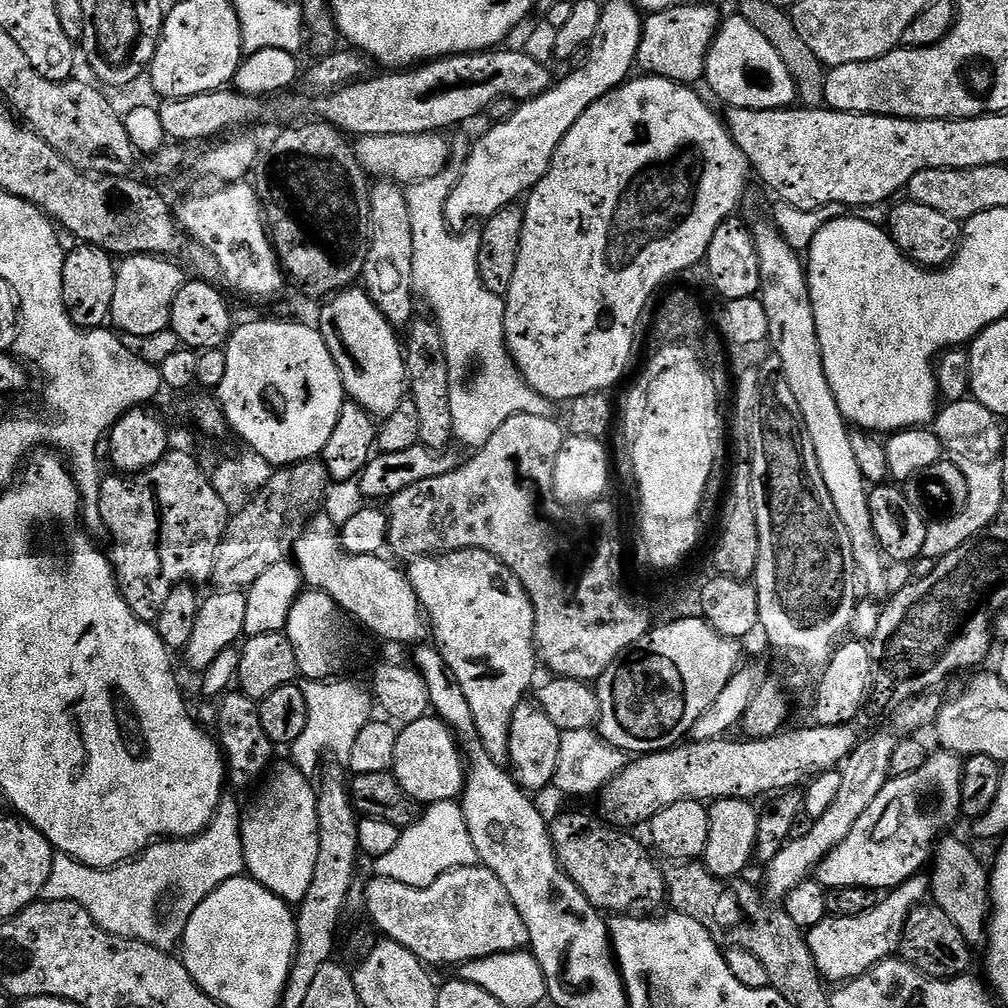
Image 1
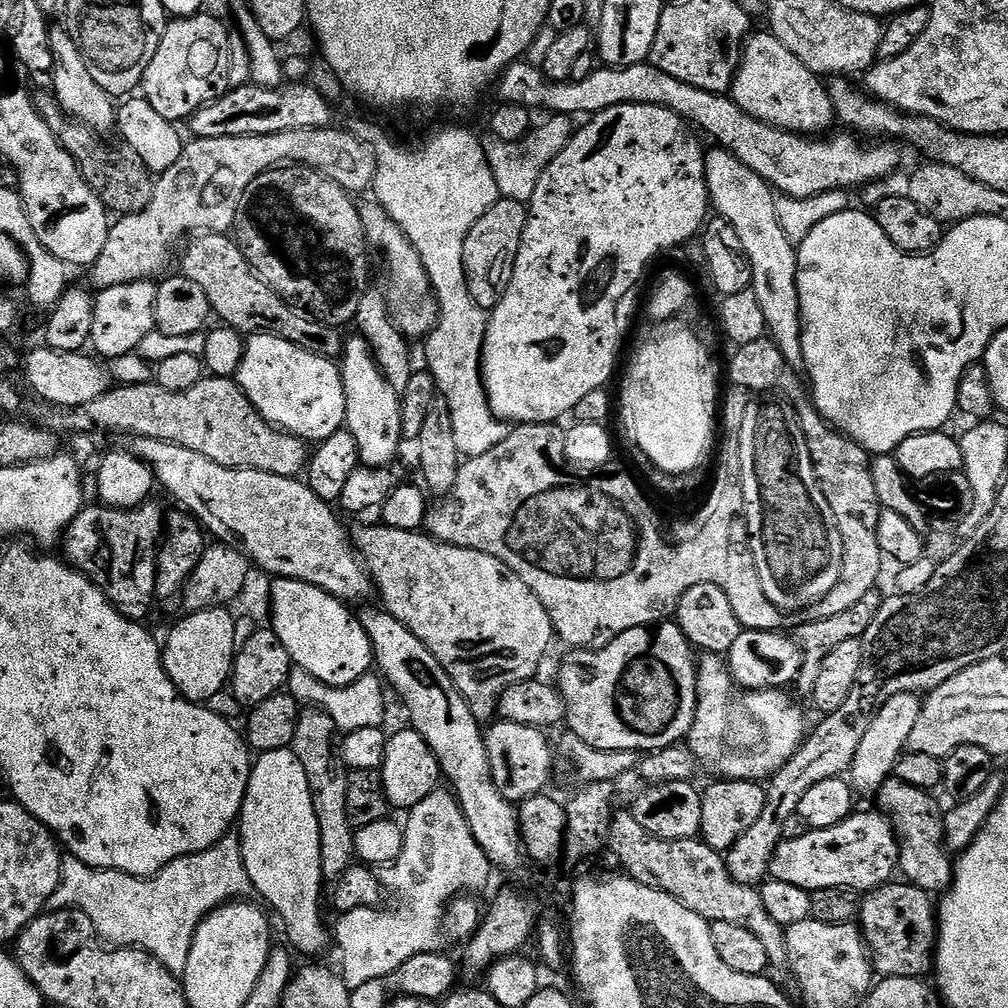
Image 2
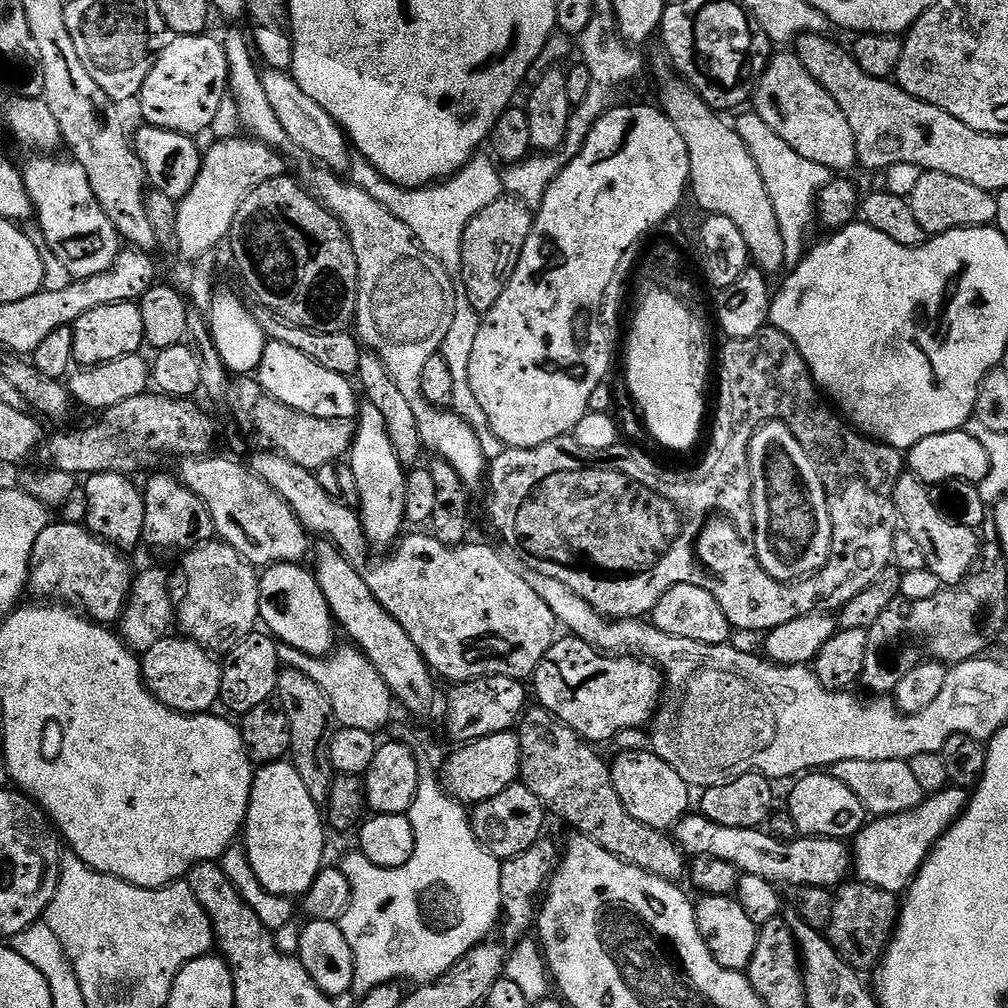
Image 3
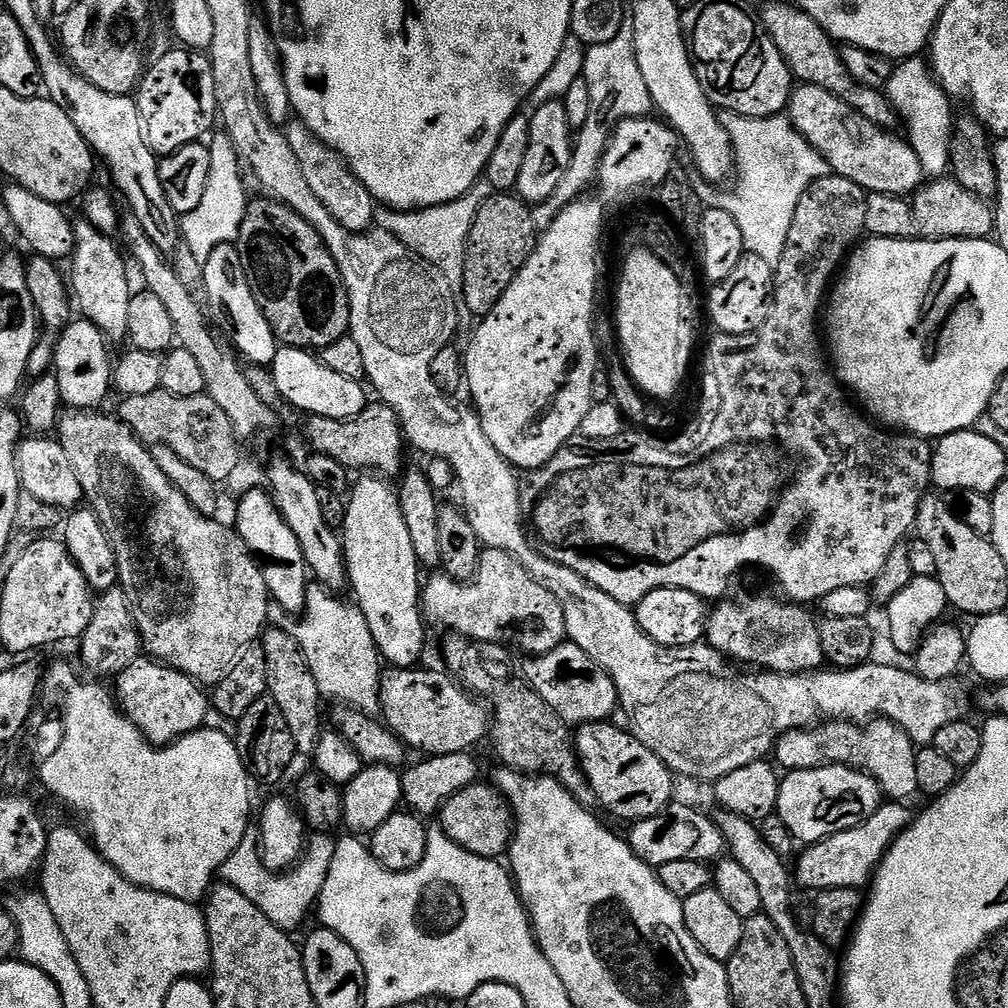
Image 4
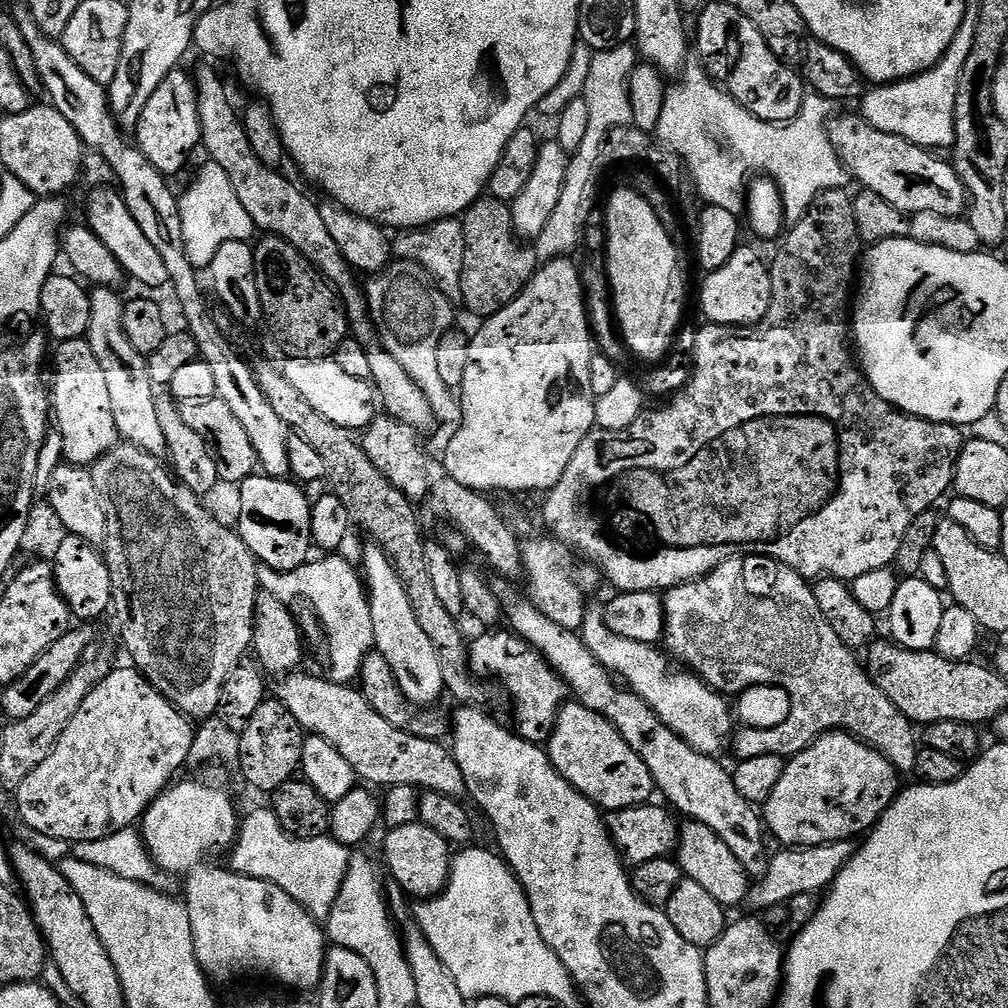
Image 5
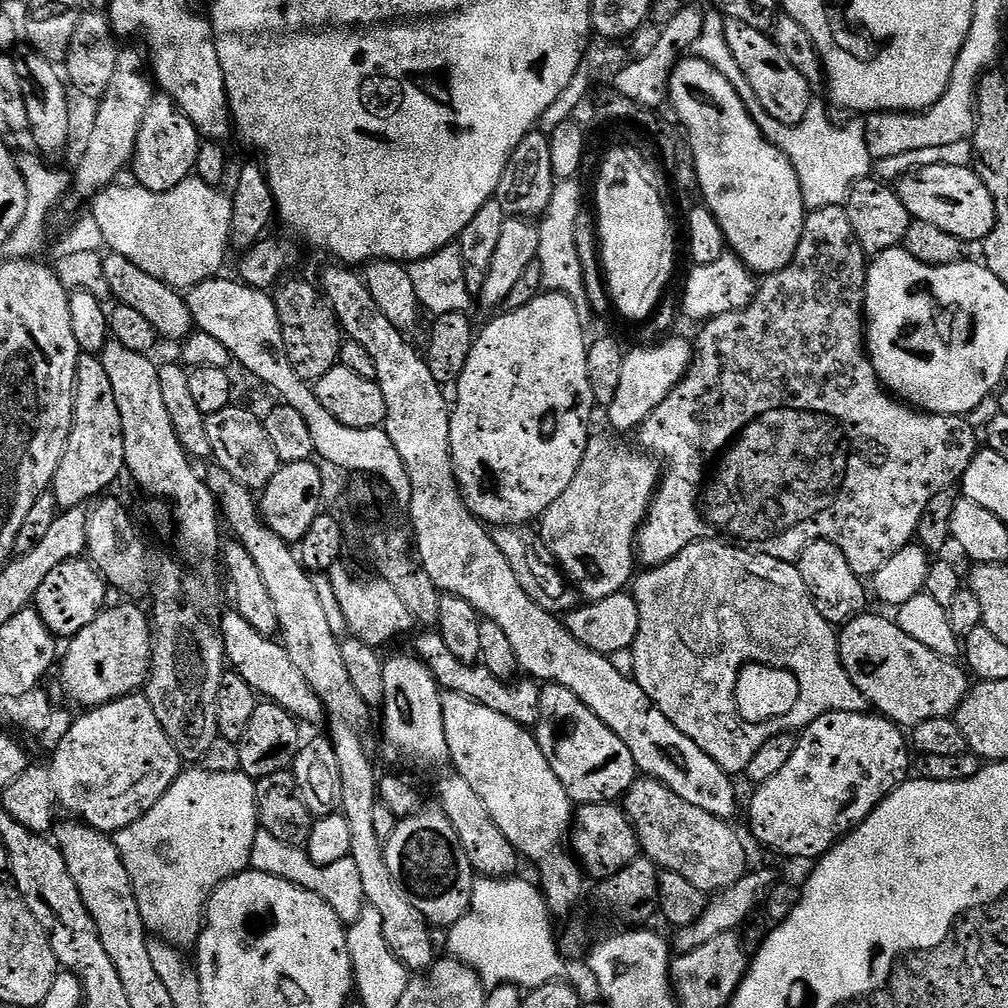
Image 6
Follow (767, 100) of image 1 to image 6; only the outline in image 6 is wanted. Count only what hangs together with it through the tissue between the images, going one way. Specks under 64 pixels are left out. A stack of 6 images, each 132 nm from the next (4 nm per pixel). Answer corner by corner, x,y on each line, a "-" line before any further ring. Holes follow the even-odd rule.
935,164
918,168
901,176
895,189
913,221
930,222
930,226
938,226
938,230
946,230
946,234
954,234
962,242
982,241
994,230
994,198
986,190
986,182
971,167

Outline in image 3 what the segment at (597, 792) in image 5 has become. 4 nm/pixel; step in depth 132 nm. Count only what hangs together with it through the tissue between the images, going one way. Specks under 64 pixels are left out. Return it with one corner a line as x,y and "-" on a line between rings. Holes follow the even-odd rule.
649,750
645,752
620,752
614,759
611,761
610,767
612,769
612,781
614,782
614,790
618,790
618,798
622,798
622,806
626,806
626,810
630,814
634,814
634,818
638,818
638,822
642,822
646,826
651,828
657,828
659,832
668,832
669,830
675,829
676,823
678,823
683,816
689,815
690,808
688,808
688,803
691,802
692,796
690,793
690,785
684,781
682,774
678,774
678,770
674,770
674,766
670,766
666,762
662,762
662,758
658,758
656,753

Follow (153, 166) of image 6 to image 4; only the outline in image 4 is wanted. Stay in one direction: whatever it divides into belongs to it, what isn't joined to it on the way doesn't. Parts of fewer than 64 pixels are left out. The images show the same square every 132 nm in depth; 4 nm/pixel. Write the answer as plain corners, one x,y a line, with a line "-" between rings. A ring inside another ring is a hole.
200,50
179,51
166,53
153,68
151,65
134,93
148,145
160,158
174,155
187,144
203,141
213,131
212,123
218,120
211,60

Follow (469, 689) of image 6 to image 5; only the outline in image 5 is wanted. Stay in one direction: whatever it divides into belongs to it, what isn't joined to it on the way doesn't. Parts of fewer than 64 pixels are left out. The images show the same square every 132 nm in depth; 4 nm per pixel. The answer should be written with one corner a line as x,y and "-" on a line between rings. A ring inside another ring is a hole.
511,630
500,631
481,631
479,633
481,636
476,641
471,641
468,644
468,664
472,667
472,672
476,676
479,676
481,680
487,680
489,682
497,682
496,680
500,680
501,686
508,691
508,696
512,699
512,712
516,715
514,728
518,735
531,744
547,745
548,739
552,737
552,731
556,725
560,707
569,699
570,688
565,683
563,677
548,664
542,653
530,647
515,632

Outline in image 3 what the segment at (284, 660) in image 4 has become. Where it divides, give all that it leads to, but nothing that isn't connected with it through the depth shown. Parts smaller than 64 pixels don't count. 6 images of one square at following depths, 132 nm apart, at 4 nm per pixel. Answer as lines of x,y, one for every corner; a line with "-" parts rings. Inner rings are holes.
285,667
281,671
276,696
286,710
286,718
290,722
290,761
302,776
303,785
314,802
319,806
327,805
334,779
332,765
328,763
328,750
325,747
334,731
330,698
326,698
322,686
318,686
318,682
314,682
299,667

